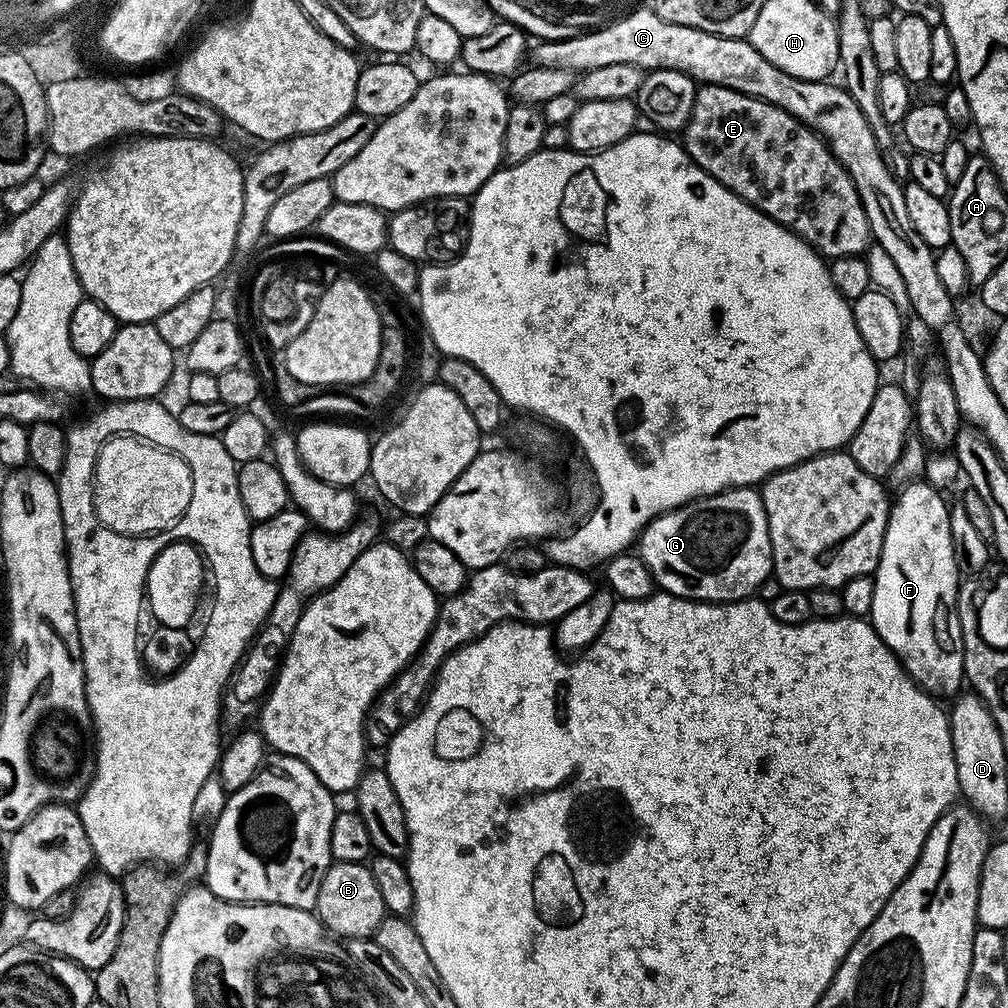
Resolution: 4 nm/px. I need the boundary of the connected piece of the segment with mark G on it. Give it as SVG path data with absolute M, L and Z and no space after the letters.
M755 487L729 488L726 492L719 492L713 496L704 496L701 500L691 500L681 508L670 510L658 518L654 518L640 533L638 541L638 555L645 566L649 568L655 583L671 596L681 596L684 600L702 600L710 604L731 604L737 600L747 600L756 596L758 586L772 576L772 547L770 546L770 530L766 510L762 506L762 498Z

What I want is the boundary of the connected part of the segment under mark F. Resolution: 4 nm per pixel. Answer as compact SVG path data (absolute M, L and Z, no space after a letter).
M927 482L908 484L890 504L882 554L874 573L874 606L870 623L882 642L900 659L909 676L933 697L952 698L964 680L964 629L958 611L961 573L954 562L954 542L950 538L949 505Z

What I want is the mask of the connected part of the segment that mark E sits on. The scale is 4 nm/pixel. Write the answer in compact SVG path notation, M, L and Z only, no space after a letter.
M700 84L692 113L688 115L688 125L682 129L682 143L688 157L706 170L706 174L722 182L722 186L738 194L738 198L750 202L750 206L762 210L762 214L774 218L774 222L791 228L798 238L806 241L821 256L859 256L869 247L872 231L850 174L846 174L820 135L786 110L726 86Z

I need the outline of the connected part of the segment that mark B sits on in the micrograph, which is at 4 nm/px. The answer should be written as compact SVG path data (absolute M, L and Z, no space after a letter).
M333 862L322 878L322 886L318 886L314 912L333 937L344 936L345 941L369 939L386 915L382 894L378 891L378 882L374 882L371 867L367 863Z

